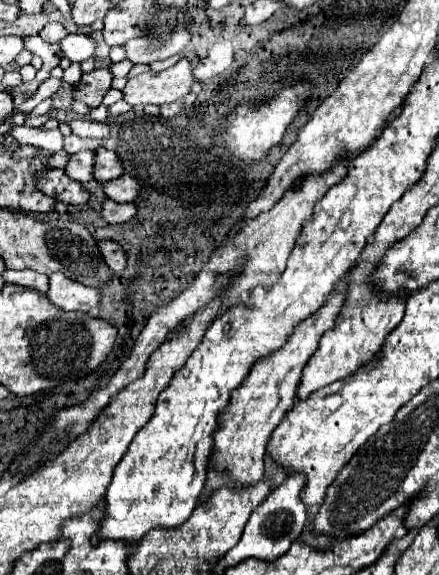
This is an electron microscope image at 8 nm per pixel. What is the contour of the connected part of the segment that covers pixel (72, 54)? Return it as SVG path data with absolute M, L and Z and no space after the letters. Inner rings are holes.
M68 34L62 42L60 42L62 54L70 60L70 62L82 62L88 58L94 58L94 42L84 36L84 34Z

